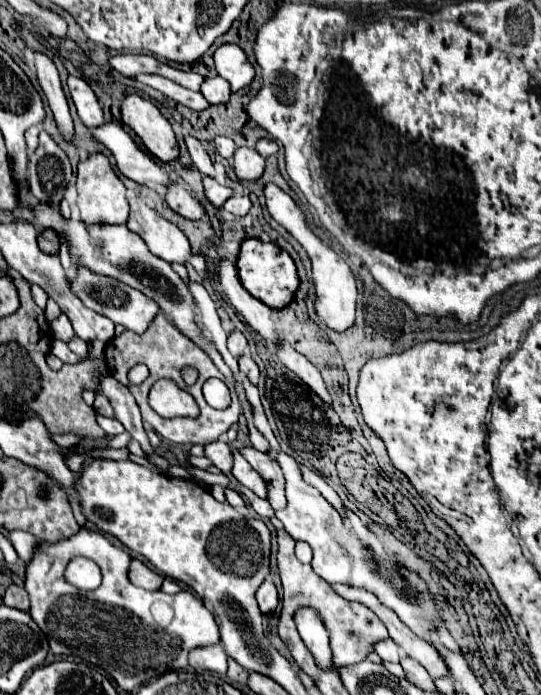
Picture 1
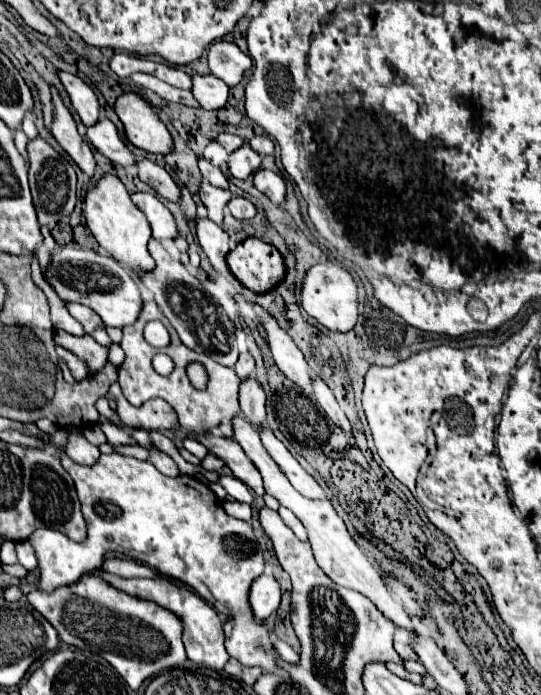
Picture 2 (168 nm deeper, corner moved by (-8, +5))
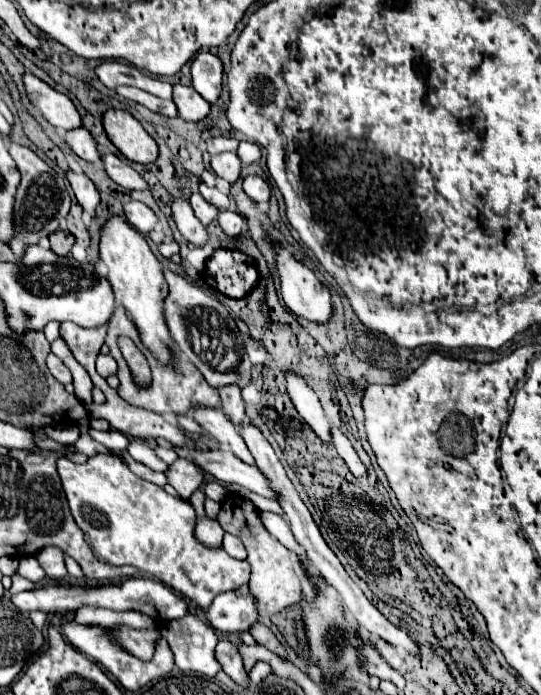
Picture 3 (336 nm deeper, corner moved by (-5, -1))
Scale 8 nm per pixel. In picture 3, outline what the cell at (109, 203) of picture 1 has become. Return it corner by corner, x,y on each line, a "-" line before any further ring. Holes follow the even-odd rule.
112,215
100,229
100,259
108,267
108,281
112,283
116,301
126,307
130,319
140,331
144,345
148,345
158,361
166,363
170,359
170,347
174,347
162,317
162,301
168,285
162,275
162,263
150,251
146,237
138,233
124,217

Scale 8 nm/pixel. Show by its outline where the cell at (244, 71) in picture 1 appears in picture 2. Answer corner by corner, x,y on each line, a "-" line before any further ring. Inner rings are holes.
217,41
209,47
207,63
211,75
219,77
227,87
235,87
251,69
251,57
243,53
235,43
227,41

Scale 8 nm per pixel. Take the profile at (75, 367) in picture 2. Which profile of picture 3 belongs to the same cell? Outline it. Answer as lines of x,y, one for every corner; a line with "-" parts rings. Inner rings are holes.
50,353
48,355
48,369
50,369
50,373
62,383
62,385
66,385
66,383
72,383
72,377
70,377
70,371
68,371
68,367
54,355
54,353

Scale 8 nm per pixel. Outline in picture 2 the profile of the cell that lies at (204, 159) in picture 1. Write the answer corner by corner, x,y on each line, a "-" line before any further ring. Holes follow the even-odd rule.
199,159
199,169
201,169
203,179
207,179
211,185
215,185
215,187
219,187
219,189
229,189
229,181
227,181
227,177
221,173
219,167
211,165
207,159

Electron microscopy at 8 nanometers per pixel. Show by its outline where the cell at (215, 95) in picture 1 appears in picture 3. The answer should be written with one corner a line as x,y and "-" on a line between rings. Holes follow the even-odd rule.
174,85
174,103
178,107
178,115
186,121
202,121
210,113
210,103
200,99
200,93
194,87

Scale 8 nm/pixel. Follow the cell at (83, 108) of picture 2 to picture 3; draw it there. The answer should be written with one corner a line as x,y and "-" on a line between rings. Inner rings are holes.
32,73
24,75
24,85
30,101
58,131
66,133
82,125
82,115
78,113
74,101
68,95
52,89
48,83

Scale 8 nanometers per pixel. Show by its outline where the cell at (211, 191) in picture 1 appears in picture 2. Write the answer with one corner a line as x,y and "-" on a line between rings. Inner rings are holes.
203,181
201,187
199,187
199,197
201,197
203,205
207,207
209,217
211,217
215,223
221,225
221,223
223,223
223,207
229,203
231,193
225,191
225,189
213,187
209,181

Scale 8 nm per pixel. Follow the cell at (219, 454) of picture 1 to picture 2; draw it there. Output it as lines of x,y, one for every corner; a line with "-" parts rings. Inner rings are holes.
207,453
207,457
201,461
201,467
205,471
217,471
217,473
221,473
225,469
223,461
219,461
219,457
215,457
213,453

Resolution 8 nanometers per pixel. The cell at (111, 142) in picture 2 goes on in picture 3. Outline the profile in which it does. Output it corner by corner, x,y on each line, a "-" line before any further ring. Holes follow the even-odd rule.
78,127
76,131
68,131
64,135
64,141
70,145
70,149
90,161
90,163
98,163
102,157
100,157
100,151
98,151
98,141
94,139
94,135
86,129
86,127

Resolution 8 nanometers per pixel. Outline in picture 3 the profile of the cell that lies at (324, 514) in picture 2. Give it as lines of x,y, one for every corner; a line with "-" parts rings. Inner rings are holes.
196,407
196,413
194,413
194,419
204,427
206,433
210,433
212,437
216,437
222,445
230,447
230,451
242,459
244,463
252,463
254,457
250,455
244,439
240,437
240,433
236,431
234,423
230,421
228,415
224,415
222,409
208,409
208,407

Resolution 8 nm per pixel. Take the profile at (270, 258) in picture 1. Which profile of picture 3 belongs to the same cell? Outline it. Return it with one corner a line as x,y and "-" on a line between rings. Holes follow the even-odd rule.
220,249
206,261
206,277
226,297
246,297
260,279
254,259
240,251

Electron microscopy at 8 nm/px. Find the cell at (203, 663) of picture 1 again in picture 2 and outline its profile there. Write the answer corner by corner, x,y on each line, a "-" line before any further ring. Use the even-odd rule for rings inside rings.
103,569
97,571
99,579
111,583
111,587
117,587
123,593
131,593
135,597
143,597
147,601
155,601
159,607
175,613
183,621
183,645
187,651
187,659
193,661
196,666
207,667
213,671
223,671
225,663
229,661
229,653
225,651
223,645
223,623
217,615
217,611
205,603
199,595
193,591
187,591
185,587
177,587
165,577
155,577
155,579
123,579
117,575
111,575

